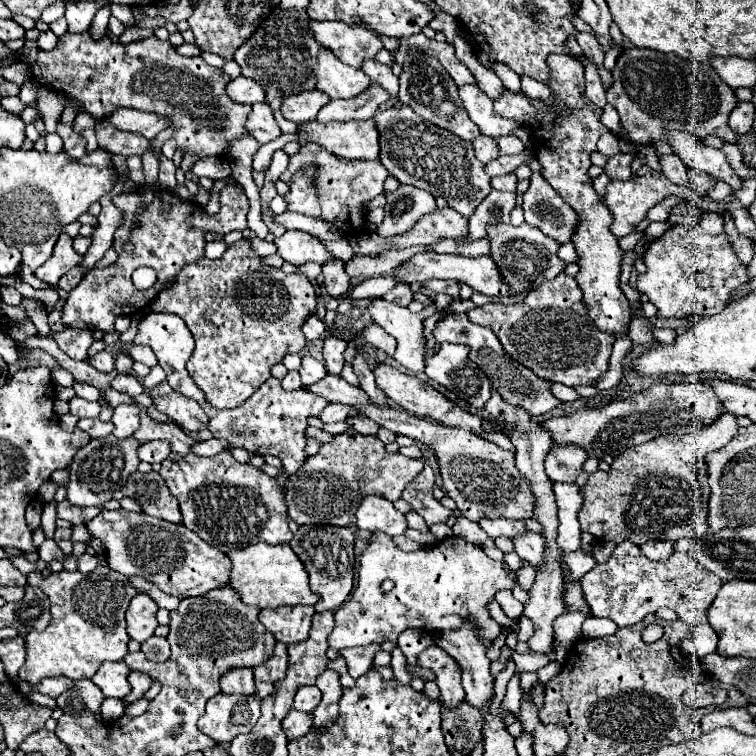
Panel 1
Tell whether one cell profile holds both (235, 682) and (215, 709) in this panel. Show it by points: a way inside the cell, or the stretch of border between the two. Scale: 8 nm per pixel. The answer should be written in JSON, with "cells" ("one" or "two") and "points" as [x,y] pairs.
{"cells":"two","points":[[221,691],[225,692],[226,694],[237,695],[252,695],[253,693],[256,693]]}

